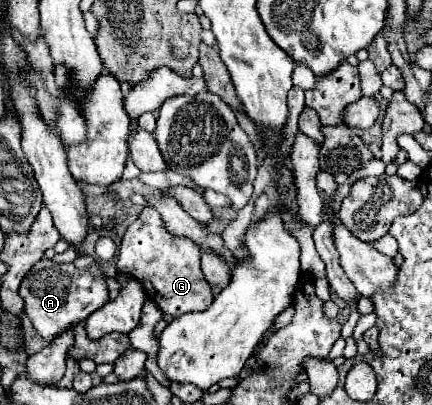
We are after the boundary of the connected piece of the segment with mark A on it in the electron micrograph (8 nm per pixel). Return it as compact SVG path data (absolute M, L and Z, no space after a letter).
M80 255L72 263L54 263L40 259L20 283L18 295L24 299L24 313L30 317L34 329L46 339L54 339L60 331L84 321L98 307L108 303L106 275L98 259Z

